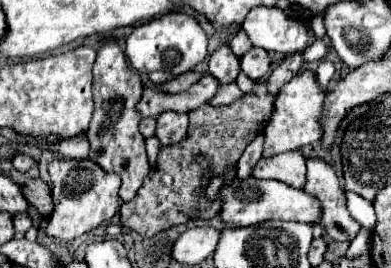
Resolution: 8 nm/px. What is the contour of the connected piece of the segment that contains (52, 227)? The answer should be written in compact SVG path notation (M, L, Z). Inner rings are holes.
M62 158L50 162L48 172L54 200L54 212L46 226L46 232L50 236L70 242L108 222L120 210L120 178L116 174L106 174L96 162Z

